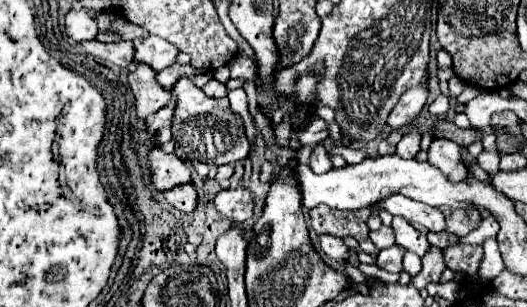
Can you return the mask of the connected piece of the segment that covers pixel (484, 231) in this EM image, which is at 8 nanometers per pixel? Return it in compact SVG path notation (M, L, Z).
M489 216L489 218L485 218L485 220L479 224L477 230L473 230L473 234L467 234L467 236L459 238L459 242L461 242L461 244L483 246L483 242L485 242L487 238L497 238L497 234L499 234L499 222L497 222L497 218Z

